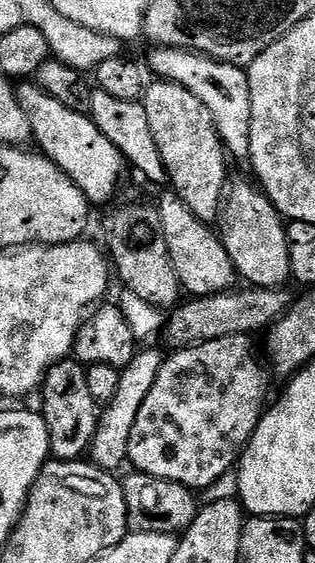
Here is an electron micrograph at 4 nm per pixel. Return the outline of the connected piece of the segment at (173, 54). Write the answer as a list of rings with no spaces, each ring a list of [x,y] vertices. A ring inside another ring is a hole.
[[[152,47],[149,52],[147,70],[152,70],[157,80],[169,79],[190,89],[190,93],[194,93],[194,97],[198,97],[198,101],[210,109],[210,117],[214,117],[214,125],[224,143],[225,152],[233,160],[247,160],[250,153],[250,85],[247,70],[177,47]]]

